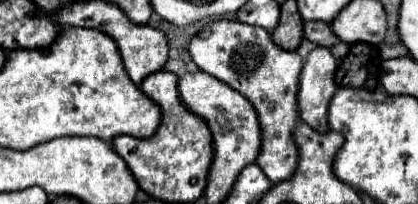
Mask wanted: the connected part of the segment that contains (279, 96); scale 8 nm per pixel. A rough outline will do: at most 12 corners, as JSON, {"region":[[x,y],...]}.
{"region":[[216,19],[192,37],[198,69],[258,111],[256,163],[292,177],[302,69],[262,27]]}

